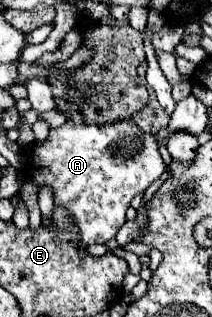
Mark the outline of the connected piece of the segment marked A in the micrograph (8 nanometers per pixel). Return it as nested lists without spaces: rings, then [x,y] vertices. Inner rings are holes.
[[[66,121],[58,129],[50,129],[50,135],[42,143],[34,143],[30,151],[30,179],[38,185],[50,185],[54,189],[54,203],[64,205],[72,217],[74,223],[80,229],[80,241],[84,245],[94,243],[106,243],[116,237],[118,229],[126,223],[126,209],[134,195],[144,193],[152,181],[156,181],[162,171],[164,163],[158,153],[158,143],[150,133],[140,131],[134,123],[122,121],[122,123],[110,123],[110,125],[74,125],[72,121]]]

